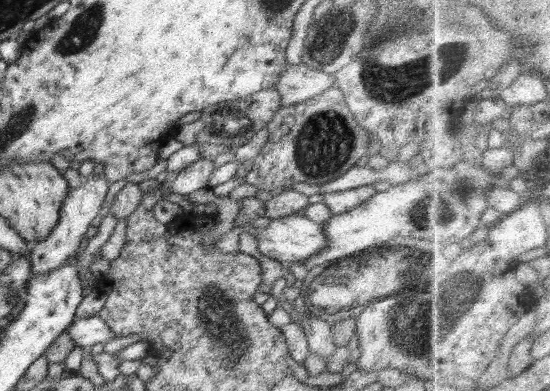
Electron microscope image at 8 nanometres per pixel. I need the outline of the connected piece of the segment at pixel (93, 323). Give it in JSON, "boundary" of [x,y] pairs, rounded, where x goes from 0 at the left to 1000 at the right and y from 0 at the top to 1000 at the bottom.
{"boundary":[[[178,808],[136,813],[122,852],[125,864],[149,890],[175,877],[191,880],[209,864],[191,821]]]}

